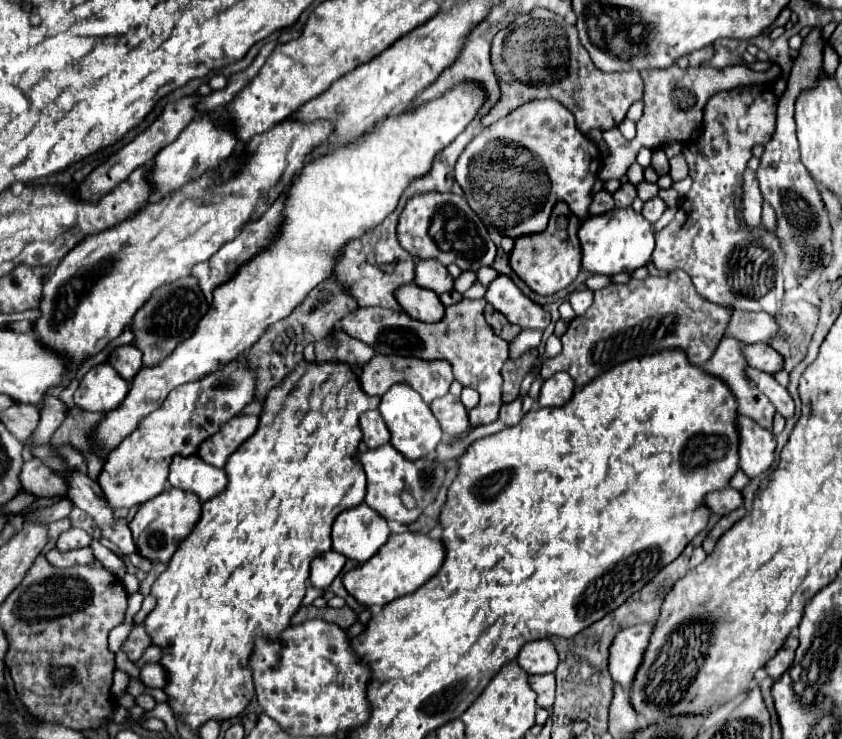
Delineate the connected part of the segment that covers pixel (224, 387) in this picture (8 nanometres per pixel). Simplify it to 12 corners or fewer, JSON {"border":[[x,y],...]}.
{"border":[[240,357],[170,391],[108,455],[112,509],[166,489],[196,453],[252,401]]}

